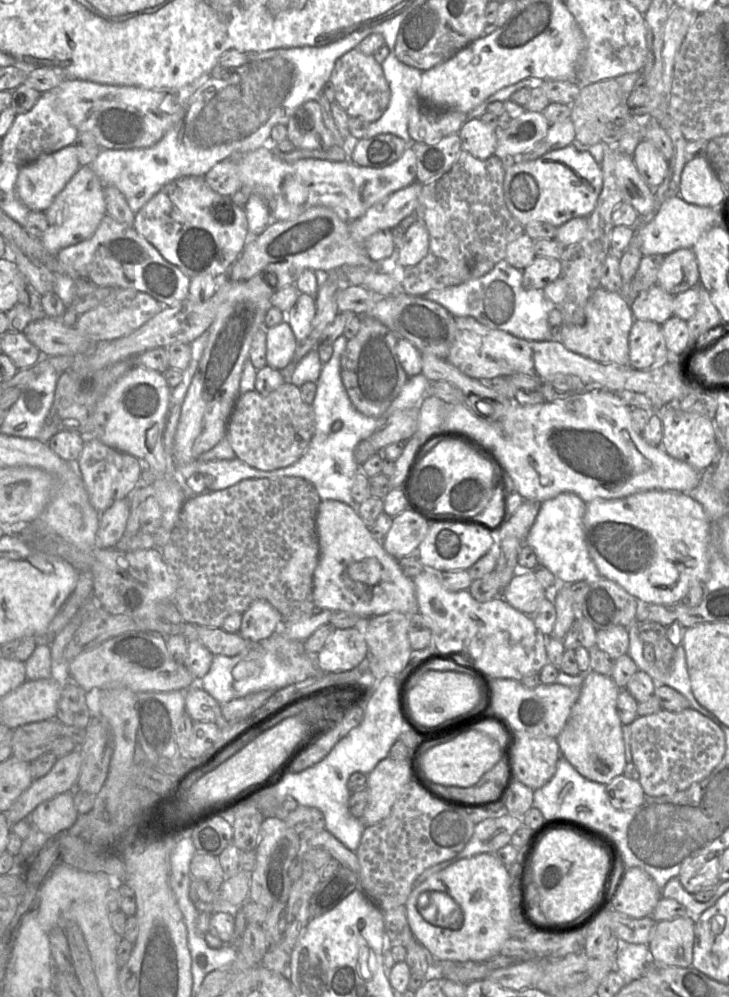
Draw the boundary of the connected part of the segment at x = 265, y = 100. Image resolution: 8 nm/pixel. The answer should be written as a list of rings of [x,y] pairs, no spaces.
[[[402,12],[325,46],[248,52],[247,62],[231,69],[227,78],[210,78],[202,84],[190,97],[184,117],[155,145],[140,149],[102,149],[89,166],[103,186],[116,187],[123,194],[130,210],[136,214],[170,182],[182,177],[204,176],[224,159],[269,145],[271,130],[275,125],[286,126],[299,106],[317,99],[324,84],[330,81],[337,59],[375,33],[383,36],[384,46],[389,48],[389,54],[381,66],[391,96],[383,115],[369,123],[365,138],[394,134],[412,144],[408,132],[408,111],[411,101],[416,97],[423,71],[402,63],[394,53],[403,20]]]

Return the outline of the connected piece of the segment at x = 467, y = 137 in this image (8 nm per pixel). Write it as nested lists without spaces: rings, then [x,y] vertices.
[[[479,118],[469,119],[460,129],[462,150],[474,157],[485,160],[495,155],[497,149],[497,131]]]

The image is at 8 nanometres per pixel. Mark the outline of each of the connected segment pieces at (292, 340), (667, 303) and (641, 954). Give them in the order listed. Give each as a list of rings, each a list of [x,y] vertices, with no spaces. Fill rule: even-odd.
[[[287,321],[266,330],[266,346],[267,366],[282,371],[292,362],[297,341]]]
[[[655,284],[628,304],[635,320],[662,325],[674,316],[674,297]]]
[[[622,943],[615,957],[615,969],[628,981],[634,981],[644,975],[651,965],[647,944]]]

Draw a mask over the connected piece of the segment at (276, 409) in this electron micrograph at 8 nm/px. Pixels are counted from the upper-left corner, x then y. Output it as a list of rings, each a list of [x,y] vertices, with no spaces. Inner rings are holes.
[[[289,382],[267,395],[250,391],[240,395],[228,421],[226,439],[237,459],[261,471],[286,468],[306,452],[315,433],[315,415],[301,397],[300,387]]]

